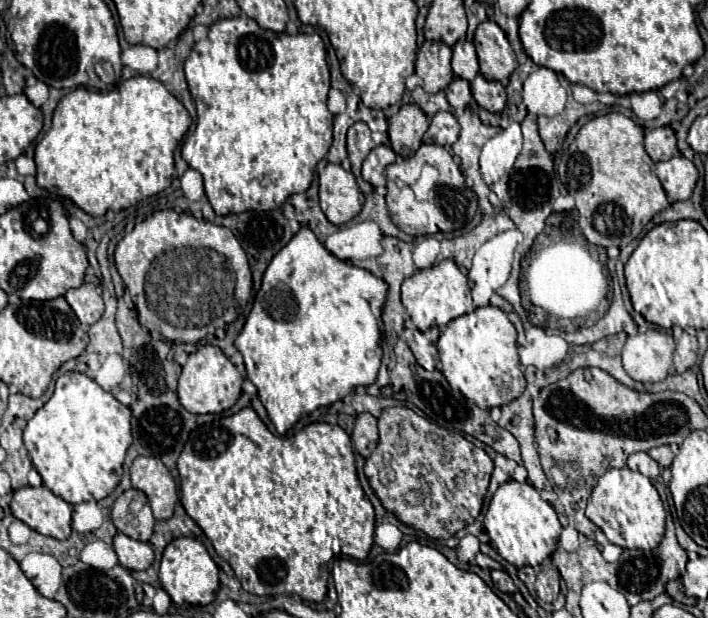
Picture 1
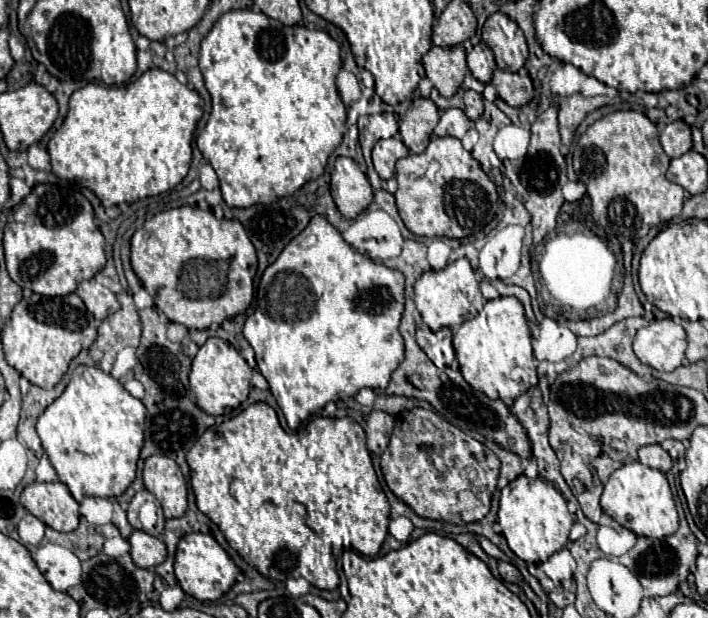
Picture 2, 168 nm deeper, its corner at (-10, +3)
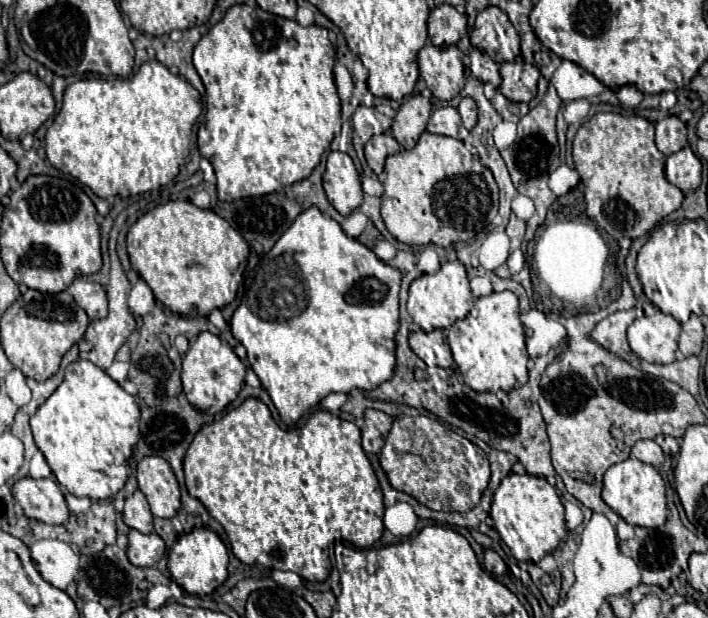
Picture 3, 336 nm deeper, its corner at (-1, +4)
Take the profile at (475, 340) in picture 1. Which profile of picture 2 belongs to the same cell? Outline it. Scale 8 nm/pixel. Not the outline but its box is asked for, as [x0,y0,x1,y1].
[454,297,538,399]

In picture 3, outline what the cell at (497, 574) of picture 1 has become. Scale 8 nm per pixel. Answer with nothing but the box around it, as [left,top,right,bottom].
[485,550,507,576]

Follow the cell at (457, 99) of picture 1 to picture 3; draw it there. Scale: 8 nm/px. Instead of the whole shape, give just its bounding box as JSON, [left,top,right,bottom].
[459,98,477,130]

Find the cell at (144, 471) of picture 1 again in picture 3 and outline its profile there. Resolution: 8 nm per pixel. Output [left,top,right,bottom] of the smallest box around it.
[137,456,181,518]

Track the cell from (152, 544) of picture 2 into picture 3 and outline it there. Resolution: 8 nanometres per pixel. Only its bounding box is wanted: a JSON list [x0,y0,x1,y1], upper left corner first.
[127,530,165,566]

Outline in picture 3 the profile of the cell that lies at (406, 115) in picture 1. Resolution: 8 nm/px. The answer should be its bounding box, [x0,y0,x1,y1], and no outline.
[391,94,431,148]

